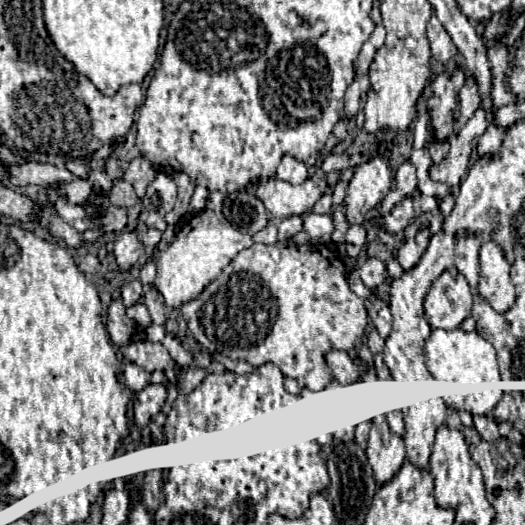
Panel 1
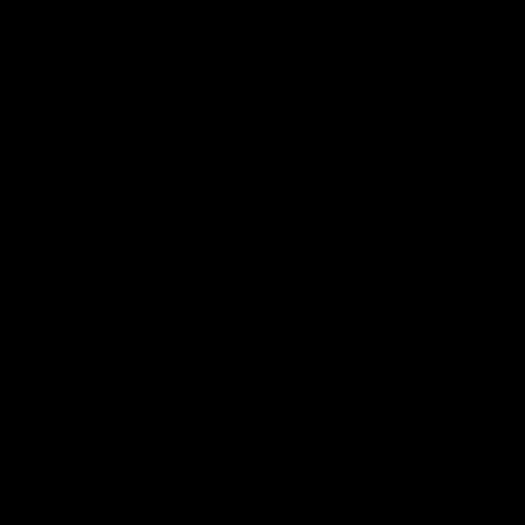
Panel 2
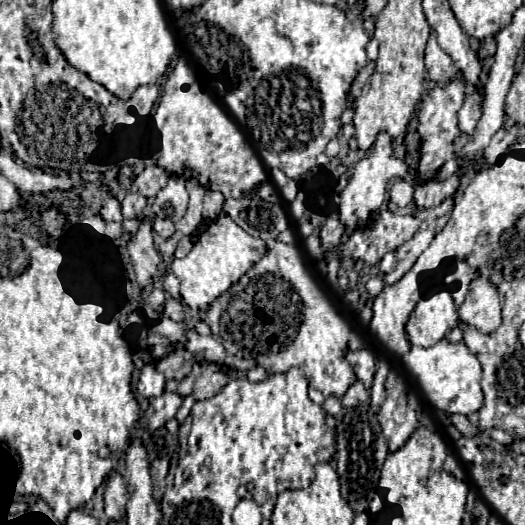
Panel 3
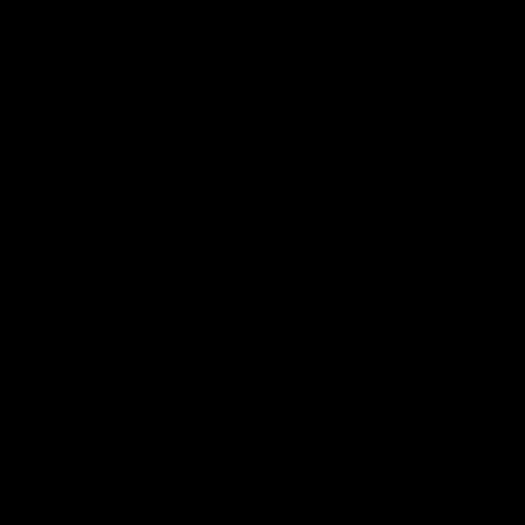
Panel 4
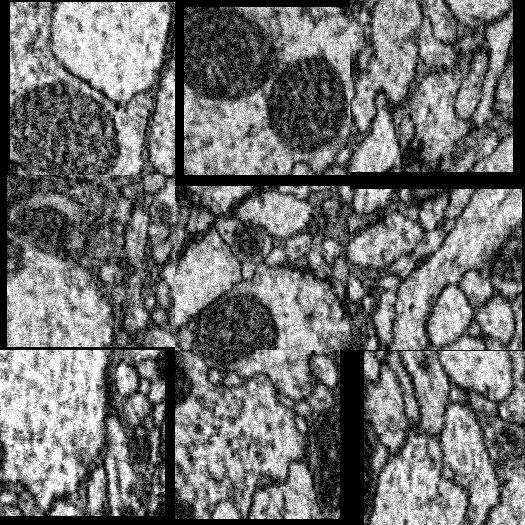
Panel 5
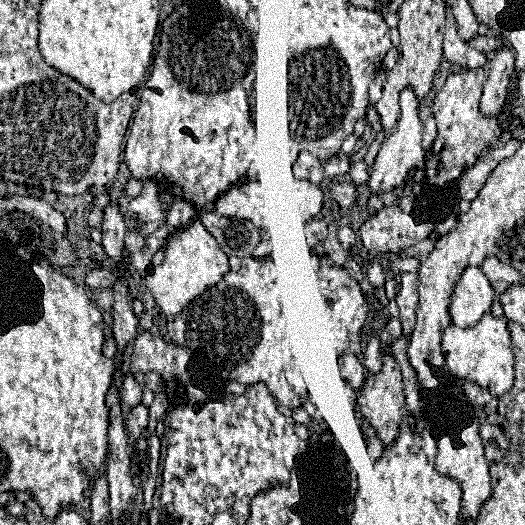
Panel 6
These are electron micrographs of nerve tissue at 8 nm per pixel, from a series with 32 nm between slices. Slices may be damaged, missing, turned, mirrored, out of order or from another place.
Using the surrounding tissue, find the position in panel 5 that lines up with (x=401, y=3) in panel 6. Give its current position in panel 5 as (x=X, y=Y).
(x=373, y=2)

